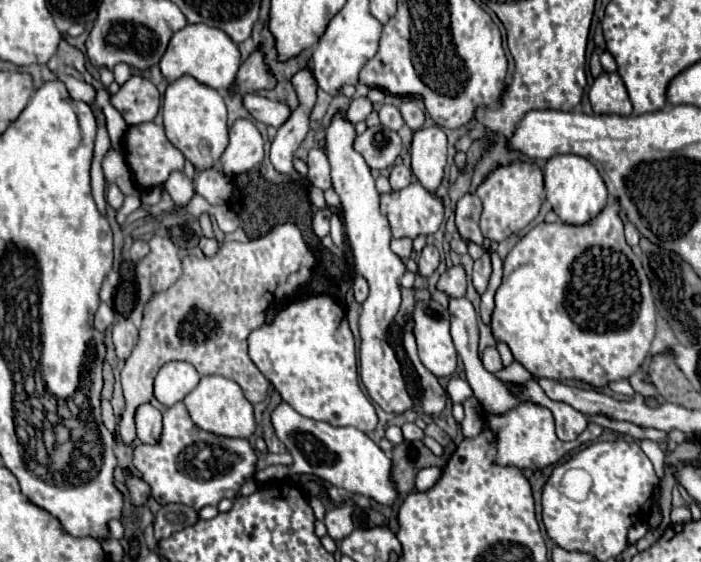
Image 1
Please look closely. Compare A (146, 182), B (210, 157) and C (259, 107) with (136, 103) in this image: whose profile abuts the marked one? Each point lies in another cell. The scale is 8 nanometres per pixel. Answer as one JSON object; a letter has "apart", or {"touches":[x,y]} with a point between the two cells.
{"A":{"touches":[140,123]},"B":{"touches":[161,105]},"C":"apart"}

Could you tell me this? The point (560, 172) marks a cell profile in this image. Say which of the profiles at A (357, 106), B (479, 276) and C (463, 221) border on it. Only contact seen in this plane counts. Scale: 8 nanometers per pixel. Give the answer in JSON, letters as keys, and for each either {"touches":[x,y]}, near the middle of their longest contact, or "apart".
{"A":"apart","B":"apart","C":"apart"}

